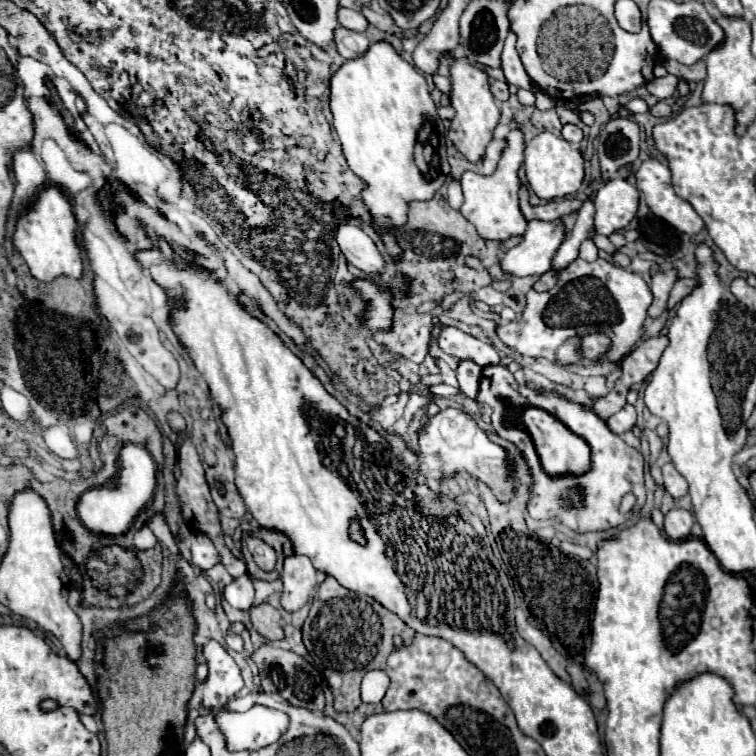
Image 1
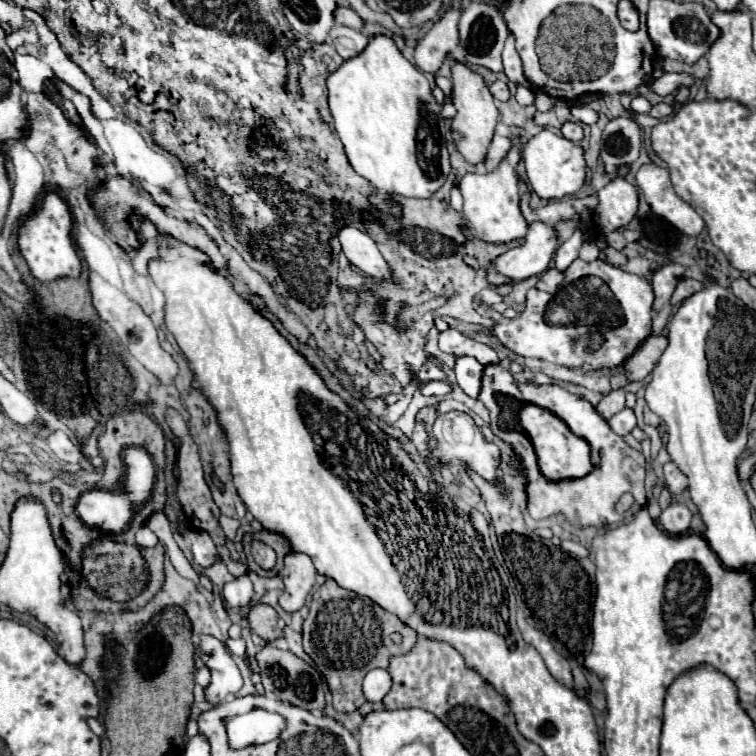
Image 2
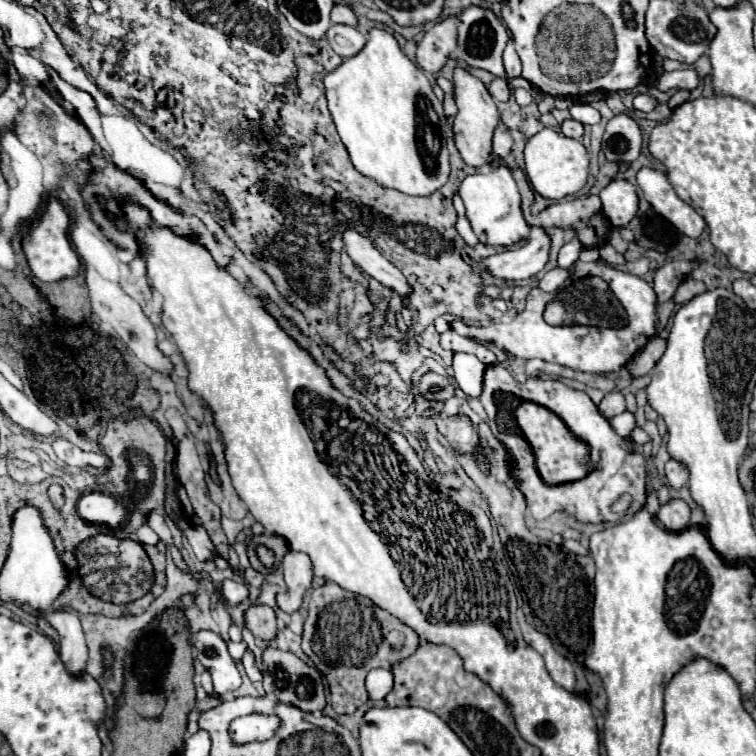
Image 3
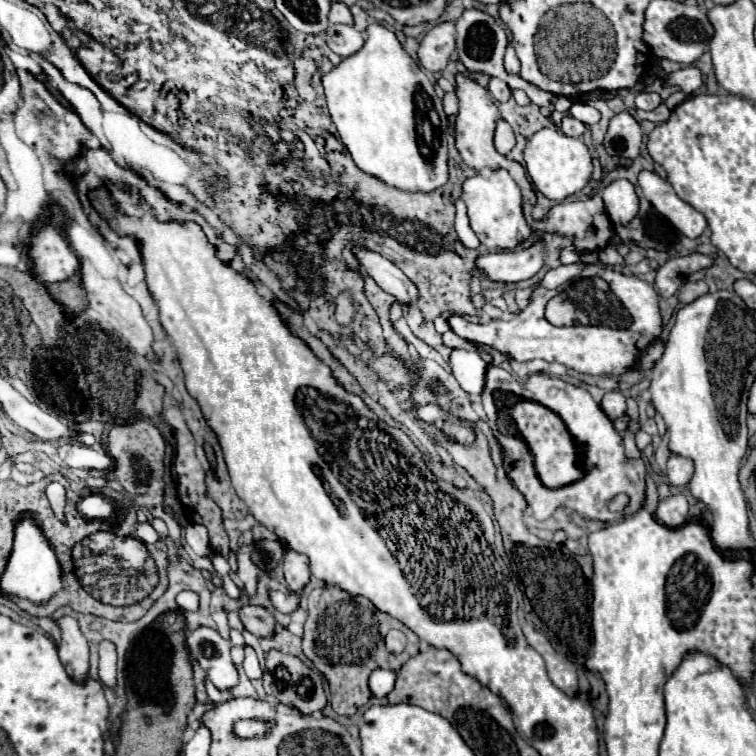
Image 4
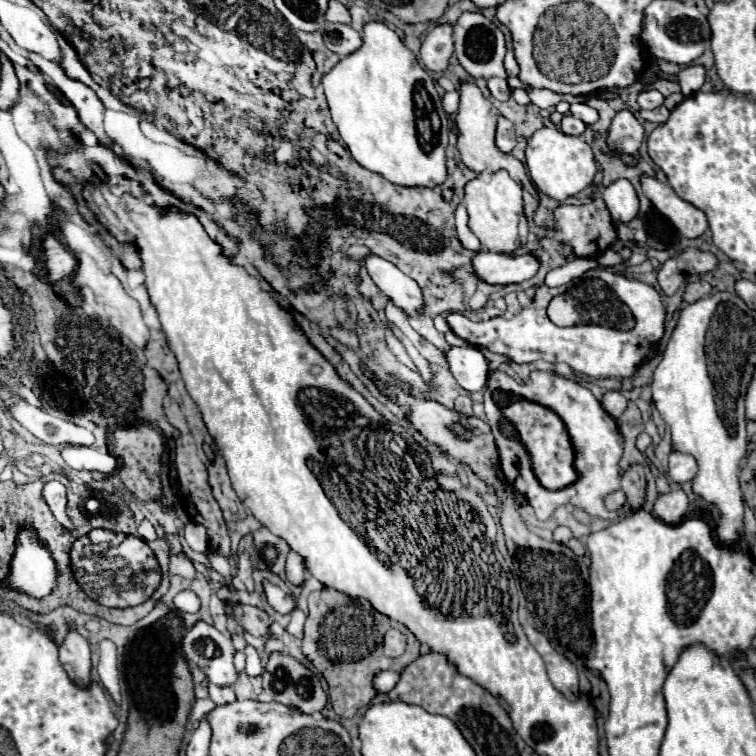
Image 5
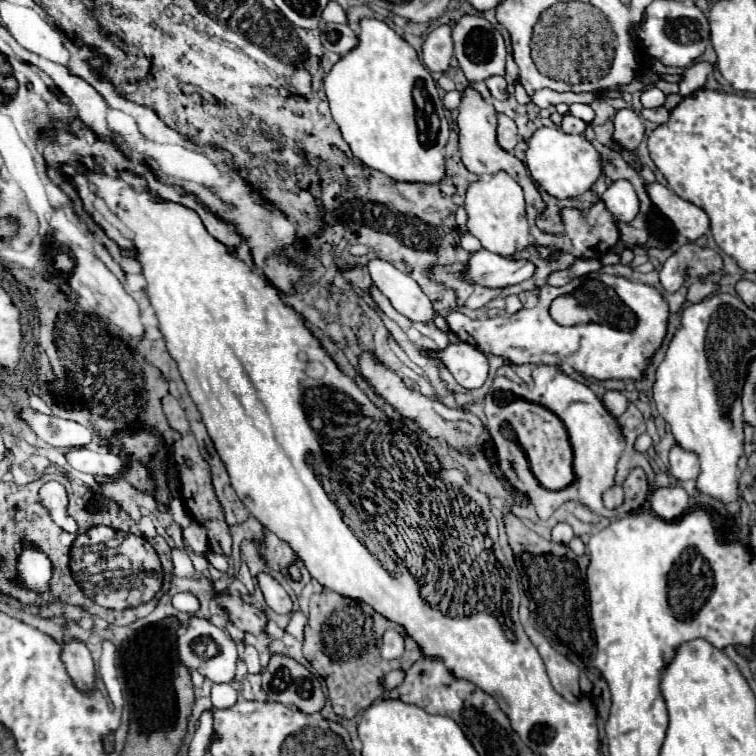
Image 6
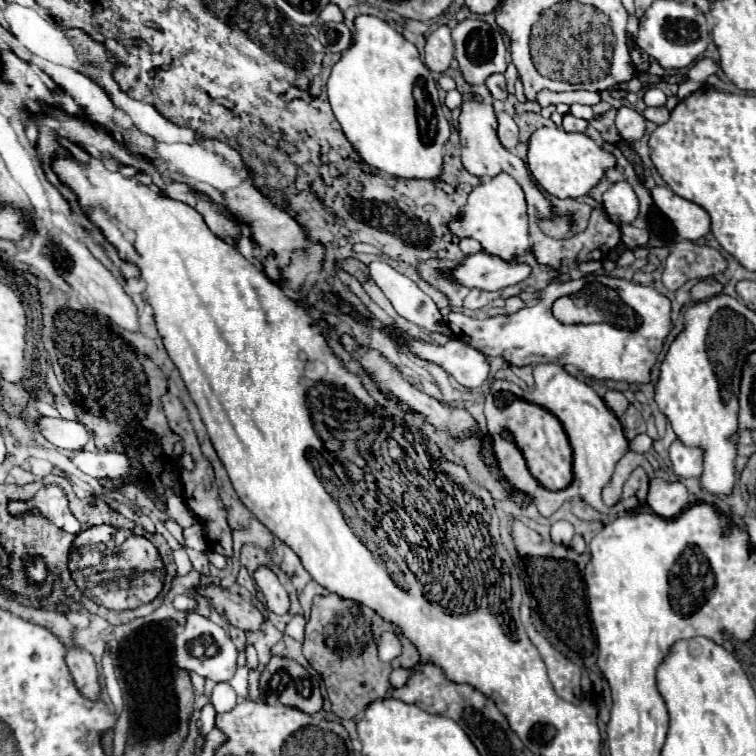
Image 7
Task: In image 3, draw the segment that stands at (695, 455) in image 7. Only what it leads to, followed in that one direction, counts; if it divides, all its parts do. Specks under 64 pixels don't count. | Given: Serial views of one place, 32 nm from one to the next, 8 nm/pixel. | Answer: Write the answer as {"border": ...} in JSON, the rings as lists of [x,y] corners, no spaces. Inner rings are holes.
{"border":[[[670,458],[666,462],[666,480],[668,480],[668,484],[672,488],[686,486],[688,484],[688,476],[690,476],[690,472],[688,472],[688,468],[682,462],[678,462],[674,458]]]}

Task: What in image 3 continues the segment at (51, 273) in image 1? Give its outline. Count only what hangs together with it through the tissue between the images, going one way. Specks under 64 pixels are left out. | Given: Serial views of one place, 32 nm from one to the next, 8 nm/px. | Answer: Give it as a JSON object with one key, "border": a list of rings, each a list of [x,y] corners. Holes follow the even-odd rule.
{"border":[[[54,198],[48,200],[44,214],[32,222],[22,246],[24,246],[30,270],[36,270],[36,278],[42,282],[64,280],[64,278],[76,276],[80,270],[80,260],[68,240],[68,214],[64,206]]]}

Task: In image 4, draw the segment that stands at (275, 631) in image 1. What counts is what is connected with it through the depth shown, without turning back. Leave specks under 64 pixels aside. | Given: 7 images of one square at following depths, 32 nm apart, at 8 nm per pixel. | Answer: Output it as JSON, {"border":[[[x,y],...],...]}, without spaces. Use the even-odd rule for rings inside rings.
{"border":[[[242,606],[240,610],[240,620],[244,624],[244,628],[258,636],[258,638],[266,638],[274,634],[274,618],[266,608],[260,606]]]}

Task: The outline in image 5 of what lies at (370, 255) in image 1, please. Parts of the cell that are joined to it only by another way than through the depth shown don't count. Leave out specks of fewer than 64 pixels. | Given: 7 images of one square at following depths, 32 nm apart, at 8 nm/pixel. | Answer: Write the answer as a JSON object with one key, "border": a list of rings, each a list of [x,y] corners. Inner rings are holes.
{"border":[[[366,256],[366,270],[380,292],[386,294],[406,316],[420,316],[426,312],[420,286],[410,276],[400,272],[392,262],[378,256]]]}

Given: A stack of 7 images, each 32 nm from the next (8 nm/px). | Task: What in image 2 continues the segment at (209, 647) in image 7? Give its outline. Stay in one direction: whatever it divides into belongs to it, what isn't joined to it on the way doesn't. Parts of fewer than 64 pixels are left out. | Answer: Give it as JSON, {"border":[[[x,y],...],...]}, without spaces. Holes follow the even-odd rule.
{"border":[[[212,634],[200,636],[198,650],[202,650],[202,662],[212,674],[212,684],[206,690],[206,700],[210,704],[222,704],[228,694],[234,694],[242,688],[240,670],[226,644]]]}

